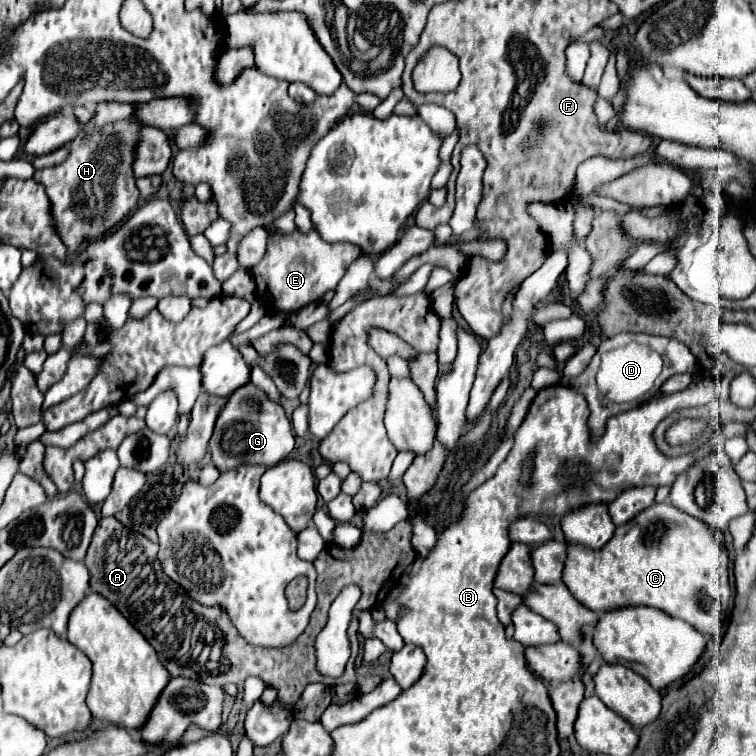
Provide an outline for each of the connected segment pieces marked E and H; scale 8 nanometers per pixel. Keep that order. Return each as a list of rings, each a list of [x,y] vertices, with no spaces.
[[[299,229],[293,233],[269,231],[267,251],[251,271],[257,281],[257,293],[261,299],[265,299],[273,309],[281,313],[295,313],[301,307],[319,301],[327,291],[333,291],[345,275],[347,267],[361,253],[361,247],[355,243],[325,243],[315,229],[309,233],[301,233]]]
[[[99,103],[95,117],[71,143],[67,159],[55,167],[35,171],[33,179],[45,187],[55,229],[67,247],[67,255],[73,255],[85,241],[105,237],[137,209],[139,189],[135,185],[133,161],[145,127],[133,103]]]

